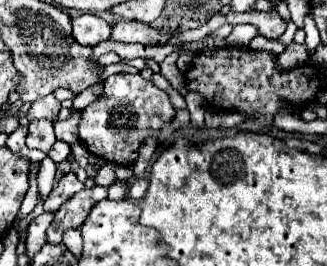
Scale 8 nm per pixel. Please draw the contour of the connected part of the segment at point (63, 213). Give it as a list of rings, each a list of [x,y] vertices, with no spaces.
[[[93,186],[93,188],[83,188],[81,192],[73,194],[65,206],[57,210],[57,218],[47,230],[47,240],[49,242],[61,242],[61,234],[65,228],[79,228],[81,222],[85,222],[89,210],[107,198],[107,188],[105,186]]]

